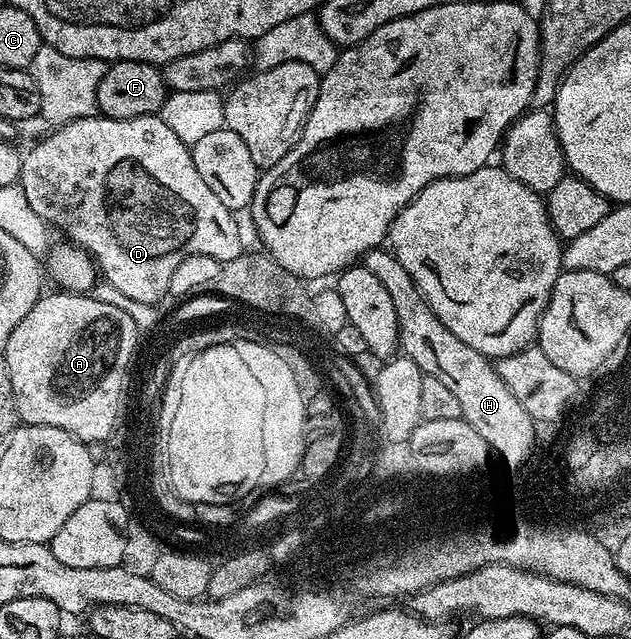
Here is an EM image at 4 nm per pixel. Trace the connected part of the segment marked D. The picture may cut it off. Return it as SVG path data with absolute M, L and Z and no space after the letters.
M94 115L87 118L78 118L76 121L65 122L58 127L51 129L52 133L48 137L43 137L31 150L26 150L23 153L23 162L21 163L21 175L19 176L17 184L25 191L25 199L29 199L29 207L33 207L33 211L37 211L37 215L42 221L47 222L52 230L60 229L64 233L66 240L72 245L77 245L84 249L85 252L91 254L92 261L95 262L98 272L101 274L102 280L108 285L117 287L117 291L121 291L125 295L129 295L129 299L137 299L137 303L149 303L154 305L162 302L162 297L165 298L171 291L171 280L173 279L173 271L177 271L177 263L181 263L181 259L185 259L189 255L209 255L213 259L217 259L220 263L236 259L245 252L245 245L243 245L243 237L239 234L239 225L235 222L236 214L225 207L225 203L221 203L221 199L217 199L217 195L213 195L213 191L209 191L209 186L205 184L205 179L201 179L201 174L197 171L197 167L193 167L193 159L191 158L191 150L181 139L177 139L177 135L173 135L173 131L166 123L163 122L162 116L152 115L150 117L134 117L133 119L113 119L112 117L104 117L102 115Z

